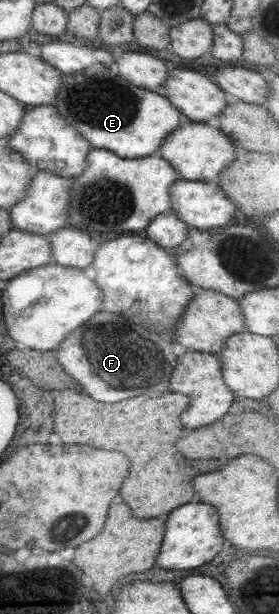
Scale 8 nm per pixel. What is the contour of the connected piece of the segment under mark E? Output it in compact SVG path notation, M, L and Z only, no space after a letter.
M96 64L75 72L74 76L64 76L54 106L58 108L58 114L64 118L64 122L76 130L93 148L107 150L123 159L138 159L154 155L164 143L164 137L174 132L185 119L159 92L138 88L124 80L120 74L118 76L114 74L117 74L114 70L106 70L104 66Z

